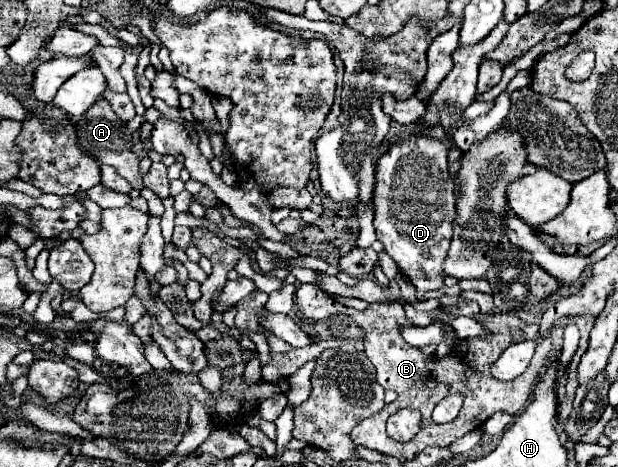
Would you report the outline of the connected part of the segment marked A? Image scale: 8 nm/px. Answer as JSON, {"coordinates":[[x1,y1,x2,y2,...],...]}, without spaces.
{"coordinates":[[100,99,98,103,94,103,94,107,90,107,90,111,86,111,86,115,82,115,82,119,78,123,78,139,80,139,82,147,86,147,86,151,98,155,100,163,112,165,118,171,118,175,128,173,126,179,134,189,144,189,142,173,140,173,140,159,132,151,132,145,134,145,132,133,116,117,116,113,112,111,112,105,106,99]]}

